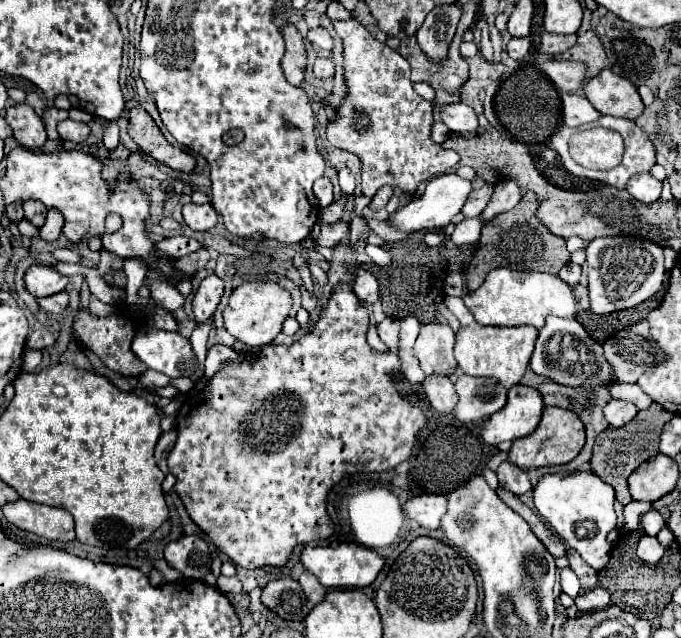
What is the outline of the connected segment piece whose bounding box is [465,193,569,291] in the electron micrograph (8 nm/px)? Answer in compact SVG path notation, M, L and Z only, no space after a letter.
M525 193L519 205L507 213L497 215L491 223L483 227L481 233L481 247L477 255L471 259L469 267L465 269L465 283L469 291L475 291L485 275L497 267L509 267L513 271L543 271L557 275L559 269L569 263L569 251L565 249L565 239L557 235L549 235L547 227L539 223L535 217L537 199L535 193Z

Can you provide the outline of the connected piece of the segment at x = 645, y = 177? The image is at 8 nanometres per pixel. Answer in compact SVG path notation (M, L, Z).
M651 173L635 175L627 183L627 191L631 193L631 197L635 197L641 203L653 203L653 201L657 201L659 195L661 195L661 187L663 187L663 183L657 181Z

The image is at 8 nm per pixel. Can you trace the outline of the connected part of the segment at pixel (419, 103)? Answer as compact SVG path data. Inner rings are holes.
M333 21L333 27L337 35L343 39L343 51L345 51L345 81L349 87L347 99L343 99L339 107L339 117L333 119L327 125L327 141L333 147L347 149L355 153L363 163L363 195L373 197L375 191L383 185L401 187L407 193L415 193L417 185L423 181L429 181L437 175L443 175L445 171L453 169L459 163L459 153L441 149L437 143L431 141L431 125L433 125L433 105L419 97L413 91L411 79L409 79L409 63L395 53L385 43L379 43L359 21Z

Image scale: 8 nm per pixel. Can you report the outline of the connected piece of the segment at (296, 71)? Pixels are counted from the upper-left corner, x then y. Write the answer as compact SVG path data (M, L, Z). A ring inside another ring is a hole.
M291 23L283 27L283 37L285 37L285 57L281 61L281 67L291 85L301 85L307 67L307 51L303 37Z

